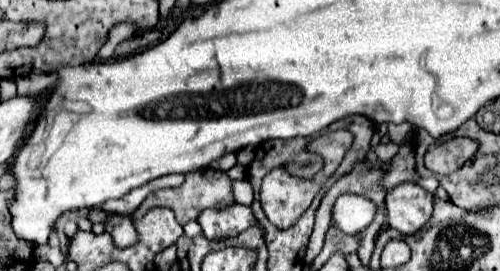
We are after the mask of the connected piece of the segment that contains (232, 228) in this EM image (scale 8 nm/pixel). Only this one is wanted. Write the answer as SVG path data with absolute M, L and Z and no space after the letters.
M233 205L229 211L203 211L199 225L203 227L203 235L209 241L221 241L229 237L237 237L241 231L255 225L255 215L251 207Z

